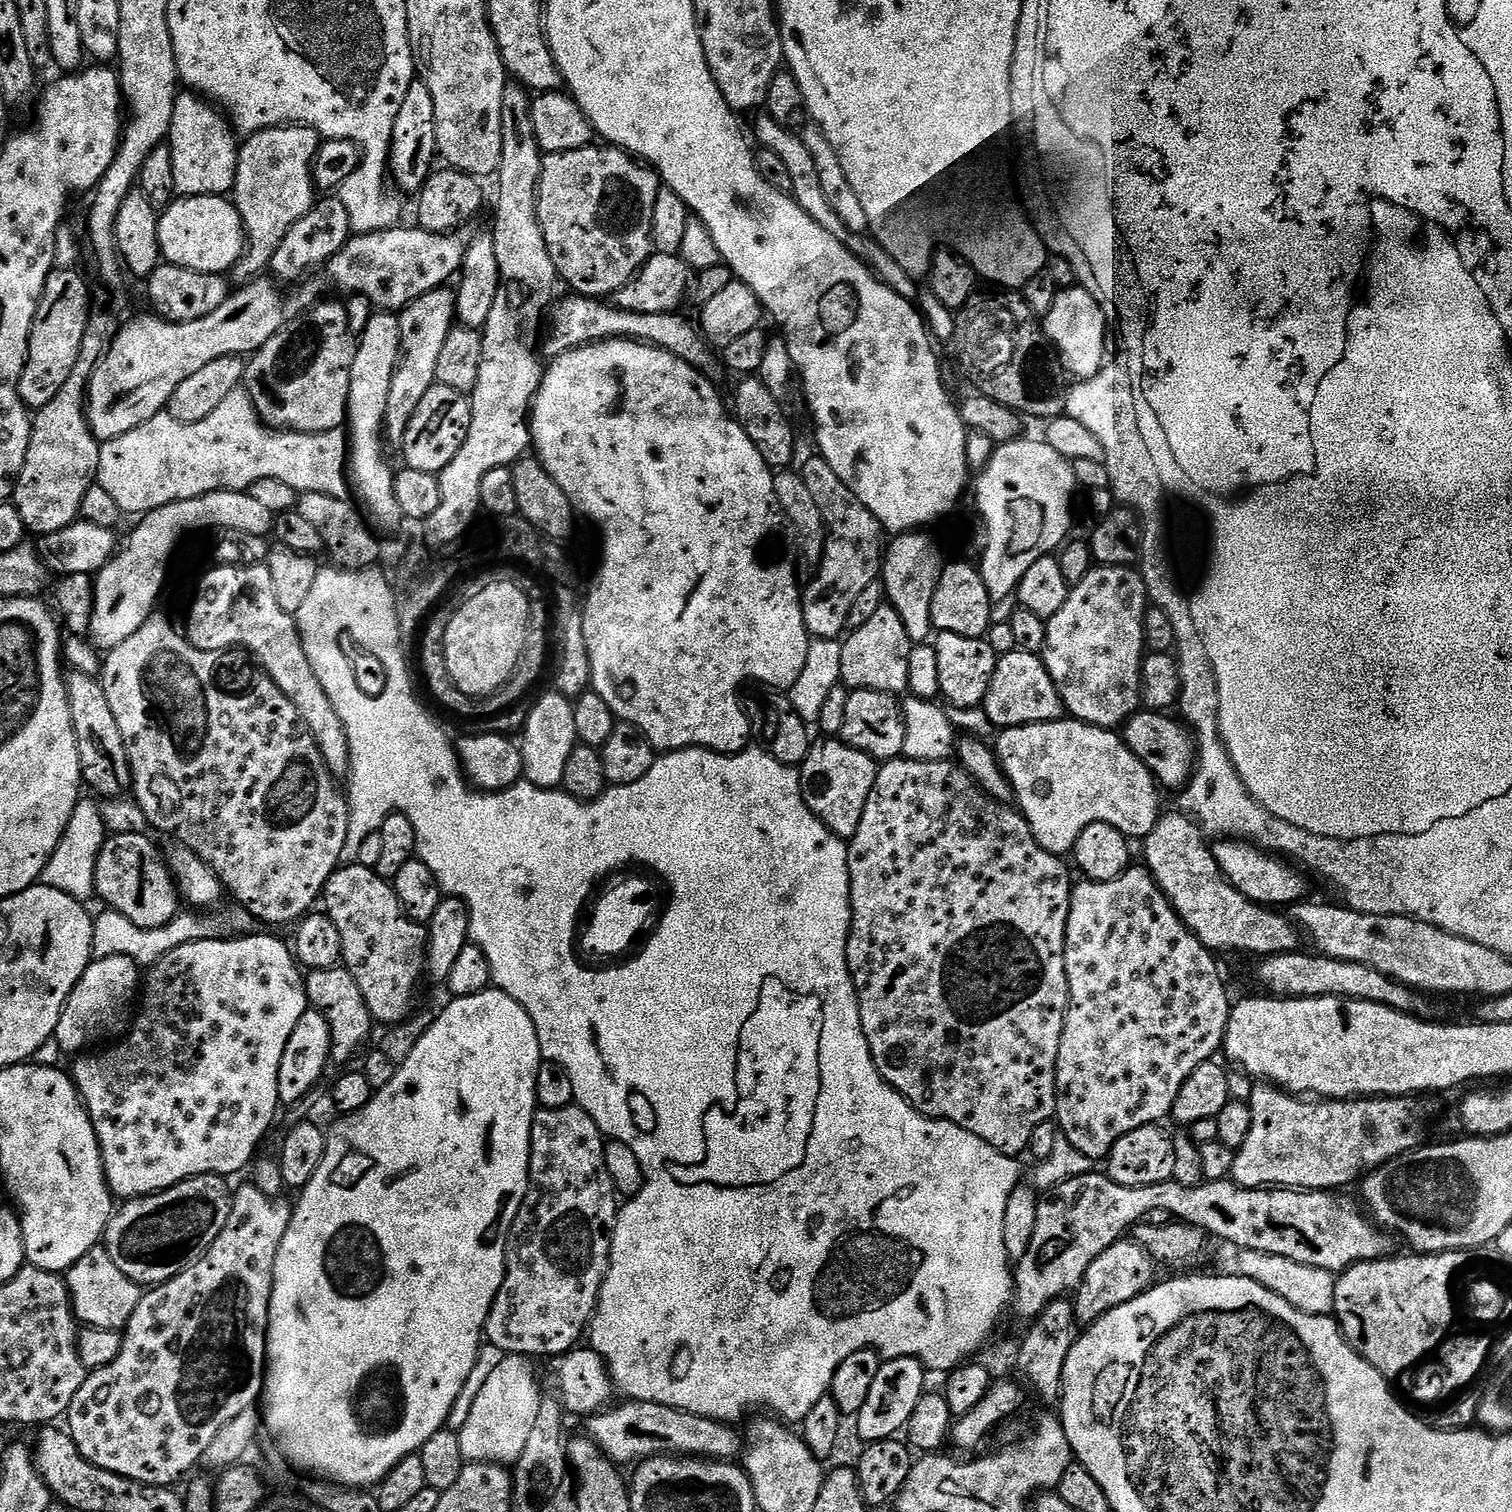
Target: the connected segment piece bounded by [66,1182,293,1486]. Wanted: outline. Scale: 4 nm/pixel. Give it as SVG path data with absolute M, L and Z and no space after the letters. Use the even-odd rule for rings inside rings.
M245 1182L240 1189L238 1187L235 1189L230 1218L222 1234L214 1238L210 1250L206 1250L202 1259L194 1262L194 1266L182 1270L182 1274L170 1278L165 1284L149 1287L141 1295L138 1310L134 1310L130 1322L122 1330L118 1358L114 1358L110 1366L102 1366L89 1371L82 1382L82 1390L74 1394L74 1402L70 1402L68 1407L66 1431L78 1446L82 1458L86 1458L102 1470L110 1470L114 1474L143 1484L172 1486L175 1485L175 1480L182 1479L195 1464L199 1465L203 1461L206 1446L210 1446L210 1442L218 1438L218 1430L222 1430L222 1426L226 1426L230 1418L238 1418L238 1414L242 1414L244 1408L253 1407L261 1399L268 1358L268 1311L272 1297L272 1267L276 1261L278 1246L282 1246L282 1238L292 1221L292 1209L293 1205L287 1204L284 1198L262 1194L262 1190L258 1190L255 1184Z

